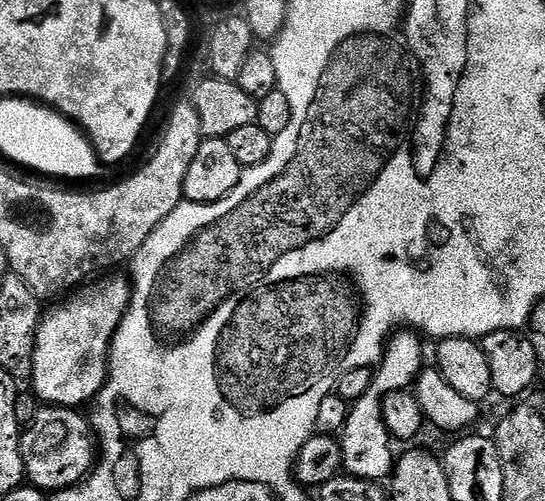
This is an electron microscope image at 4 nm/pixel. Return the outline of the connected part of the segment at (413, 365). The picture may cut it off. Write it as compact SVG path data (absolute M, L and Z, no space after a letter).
M408 329L395 332L385 344L384 355L373 372L370 389L351 404L346 425L339 438L343 470L347 474L376 482L387 480L391 476L396 453L392 451L392 438L382 421L380 405L390 393L409 390L415 384L426 363L421 342L423 340L417 332Z

